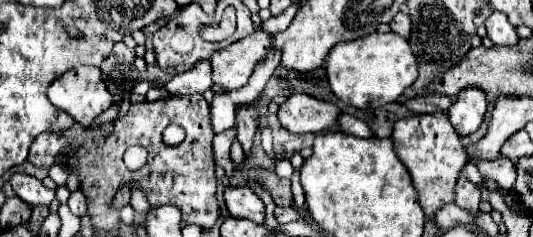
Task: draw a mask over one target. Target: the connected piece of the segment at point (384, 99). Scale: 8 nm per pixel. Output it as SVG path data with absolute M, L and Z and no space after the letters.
M373 32L365 38L339 42L327 56L327 80L333 94L355 108L379 108L395 102L415 80L417 60L405 38L395 32Z

